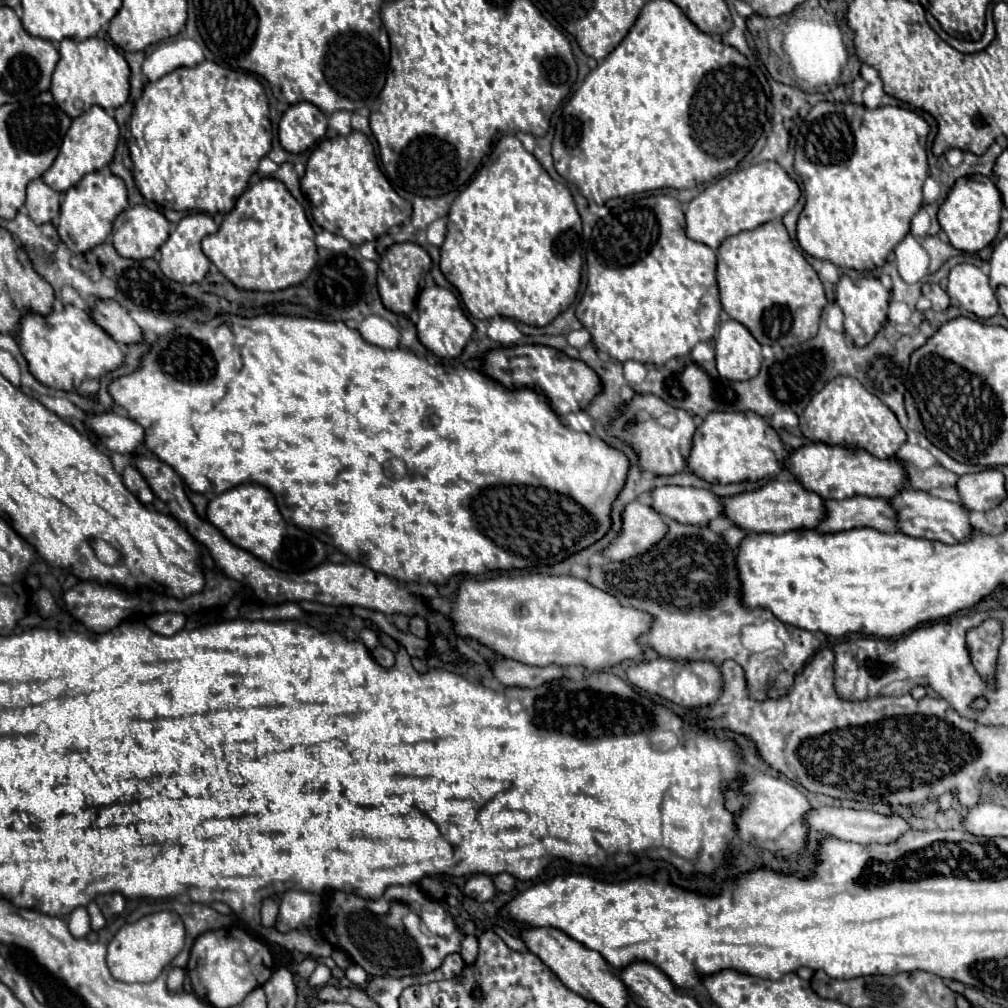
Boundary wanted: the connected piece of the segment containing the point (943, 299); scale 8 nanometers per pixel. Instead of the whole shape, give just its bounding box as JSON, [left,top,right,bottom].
[922,284,950,312]

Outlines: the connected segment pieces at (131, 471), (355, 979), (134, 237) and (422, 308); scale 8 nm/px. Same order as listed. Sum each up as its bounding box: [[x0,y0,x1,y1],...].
[[122,466,154,506],[345,963,368,987],[114,204,170,260],[416,286,474,358]]

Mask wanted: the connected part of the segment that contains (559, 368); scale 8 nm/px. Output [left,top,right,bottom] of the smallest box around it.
[482,344,600,414]

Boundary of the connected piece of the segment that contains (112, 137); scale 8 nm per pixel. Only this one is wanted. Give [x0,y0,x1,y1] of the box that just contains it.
[42,106,120,192]

